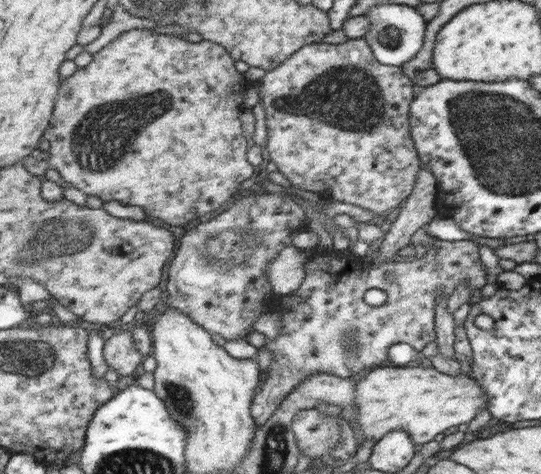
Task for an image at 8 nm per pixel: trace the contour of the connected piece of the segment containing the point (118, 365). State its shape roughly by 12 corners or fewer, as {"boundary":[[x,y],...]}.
{"boundary":[[133,325],[105,343],[104,357],[120,375],[137,375],[145,359]]}

